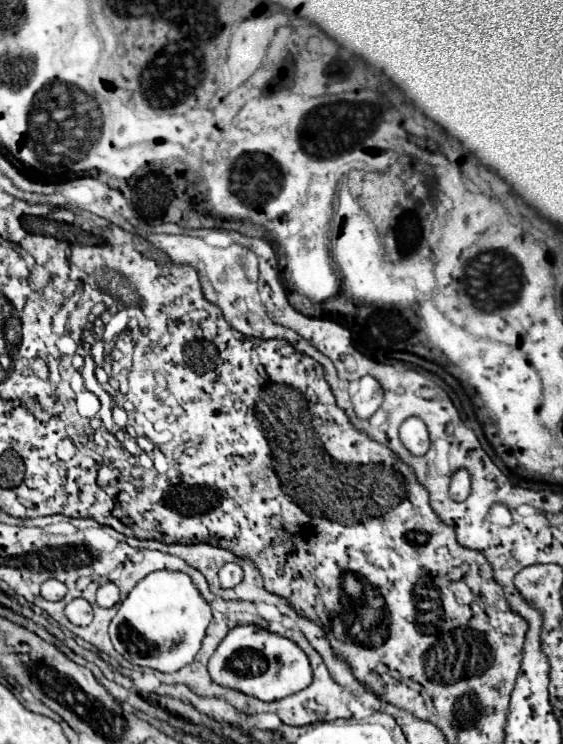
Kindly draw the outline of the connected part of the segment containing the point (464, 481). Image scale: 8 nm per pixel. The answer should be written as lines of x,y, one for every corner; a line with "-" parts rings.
465,468
457,470
453,476
451,476
451,488
449,488
449,494
453,500
457,502
463,502
471,492
471,476

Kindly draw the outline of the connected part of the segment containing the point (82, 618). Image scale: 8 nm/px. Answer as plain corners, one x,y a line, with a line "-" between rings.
83,598
71,600
71,602
67,604
67,608
65,608
65,614
67,614
67,618
69,618
75,626
87,626
87,624
91,624
91,620
93,620
93,608
91,608
91,604
89,604
87,600
83,600

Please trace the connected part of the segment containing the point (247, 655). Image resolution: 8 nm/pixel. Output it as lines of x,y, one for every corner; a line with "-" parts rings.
235,626
219,644
209,660
209,674
213,682
251,694
259,700
271,702
301,692
313,682
313,670
307,654
289,638
263,630
259,626

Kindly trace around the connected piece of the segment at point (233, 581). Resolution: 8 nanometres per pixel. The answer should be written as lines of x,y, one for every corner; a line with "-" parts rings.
235,562
225,564
225,566
219,570
219,582
221,582
223,588
233,588
233,586
237,586
241,580
243,580
243,570
241,570
239,564
235,564

